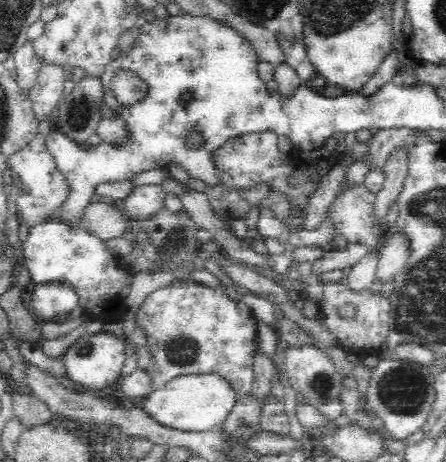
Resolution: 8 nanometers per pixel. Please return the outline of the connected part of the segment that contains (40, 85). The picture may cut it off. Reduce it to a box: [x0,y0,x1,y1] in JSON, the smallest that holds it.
[28,60,69,120]

